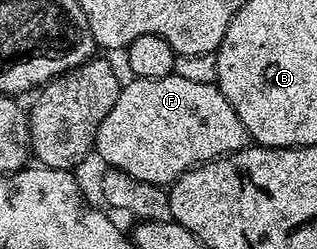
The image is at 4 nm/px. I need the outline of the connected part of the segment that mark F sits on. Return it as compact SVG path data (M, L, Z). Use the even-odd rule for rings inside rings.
M175 75L154 80L133 78L130 81L130 84L122 87L119 98L115 98L115 106L111 106L111 114L103 118L97 131L96 155L101 155L110 169L125 172L143 182L168 186L189 169L215 160L218 156L242 151L250 143L243 122L239 122L239 114L235 114L231 102L227 102L216 84L191 82Z

